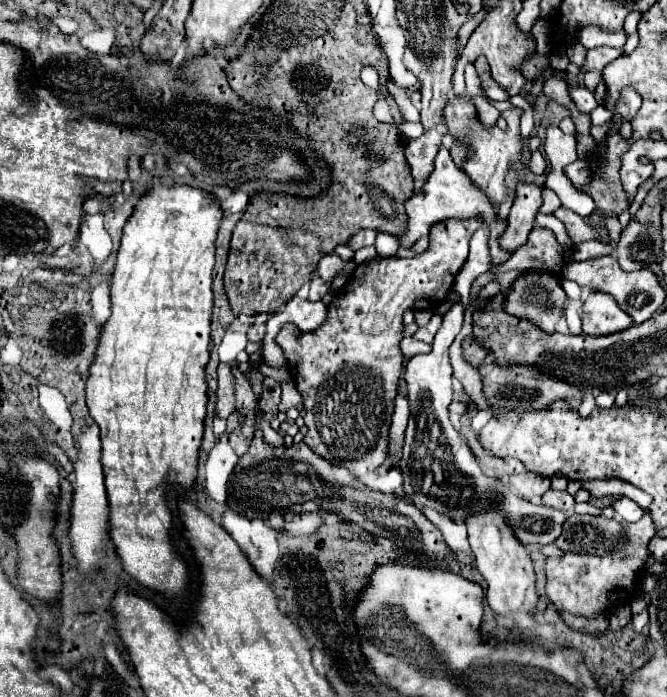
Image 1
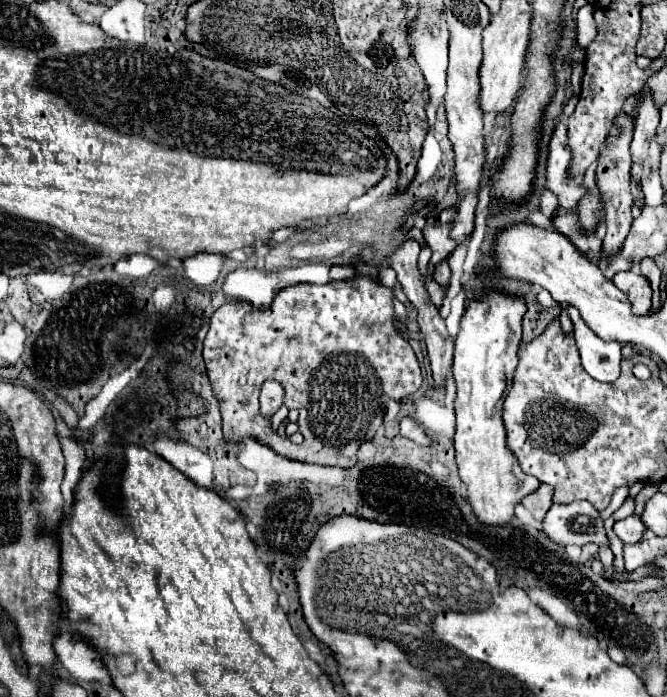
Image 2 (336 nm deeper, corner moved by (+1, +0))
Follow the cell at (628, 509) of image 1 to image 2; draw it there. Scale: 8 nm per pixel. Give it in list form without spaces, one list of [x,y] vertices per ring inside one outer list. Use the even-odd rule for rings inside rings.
[[[631,515],[627,519],[621,519],[621,521],[615,521],[615,527],[613,531],[619,535],[619,539],[623,543],[639,543],[641,537],[643,537],[643,531],[645,531],[645,525],[639,517]]]

